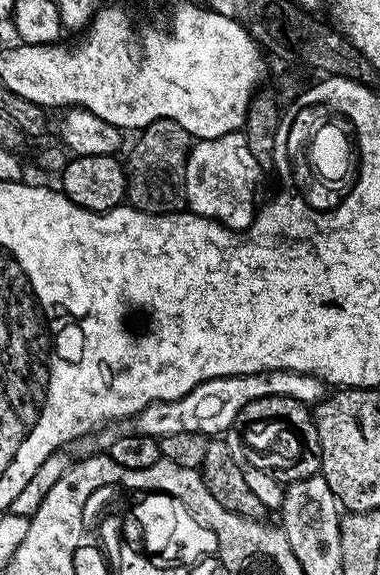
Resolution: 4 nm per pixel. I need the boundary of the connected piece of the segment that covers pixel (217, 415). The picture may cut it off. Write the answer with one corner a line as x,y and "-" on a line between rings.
267,370
261,374
235,374
229,378
212,378
196,385
178,401
155,402
132,414
119,418
93,433
91,440
97,451
106,452
114,441
126,435
150,435
164,437
177,432
194,432
205,436
224,436
233,425
239,423
242,408
262,400
266,396
286,396
305,404
315,404
326,397
326,383
315,374
303,374
293,370

